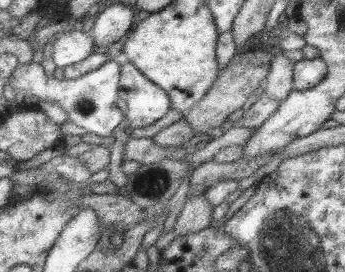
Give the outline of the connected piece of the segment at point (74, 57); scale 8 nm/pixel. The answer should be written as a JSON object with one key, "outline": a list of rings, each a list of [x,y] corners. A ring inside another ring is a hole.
{"outline":[[[70,29],[54,40],[51,60],[56,67],[64,68],[84,60],[95,49],[92,36],[88,32]]]}

